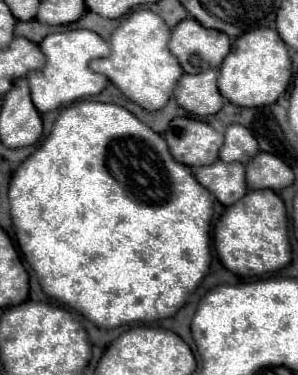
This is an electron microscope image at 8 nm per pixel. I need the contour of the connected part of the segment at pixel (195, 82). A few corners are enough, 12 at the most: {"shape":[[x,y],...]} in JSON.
{"shape":[[217,70],[183,74],[175,100],[195,116],[217,114]]}

